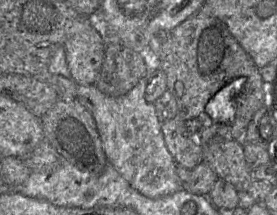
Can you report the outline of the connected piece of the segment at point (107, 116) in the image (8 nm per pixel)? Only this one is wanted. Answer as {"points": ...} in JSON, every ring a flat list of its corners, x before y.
{"points":[[147,76,128,93,111,97,101,92,96,85,77,85,76,100,93,116,108,162,139,193,148,198,160,198,182,189,182,182,177,174,177,163,166,147,154,103,145,100,146,86]]}

